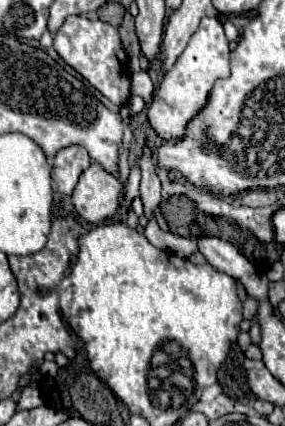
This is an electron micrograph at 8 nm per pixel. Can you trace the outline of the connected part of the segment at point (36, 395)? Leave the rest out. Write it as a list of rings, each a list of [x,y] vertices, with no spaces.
[[[28,386],[24,388],[20,400],[18,400],[18,410],[24,410],[24,408],[36,408],[36,406],[42,406],[44,400],[40,396],[40,390],[34,388],[34,386]]]

